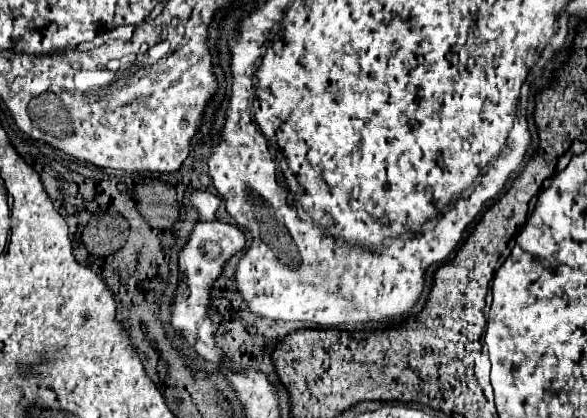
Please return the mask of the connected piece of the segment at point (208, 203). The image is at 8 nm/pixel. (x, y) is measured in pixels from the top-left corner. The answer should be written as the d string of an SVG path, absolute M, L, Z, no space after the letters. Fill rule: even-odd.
M195 191L191 195L191 203L197 207L203 221L213 221L221 199L217 195L211 195L209 191Z

